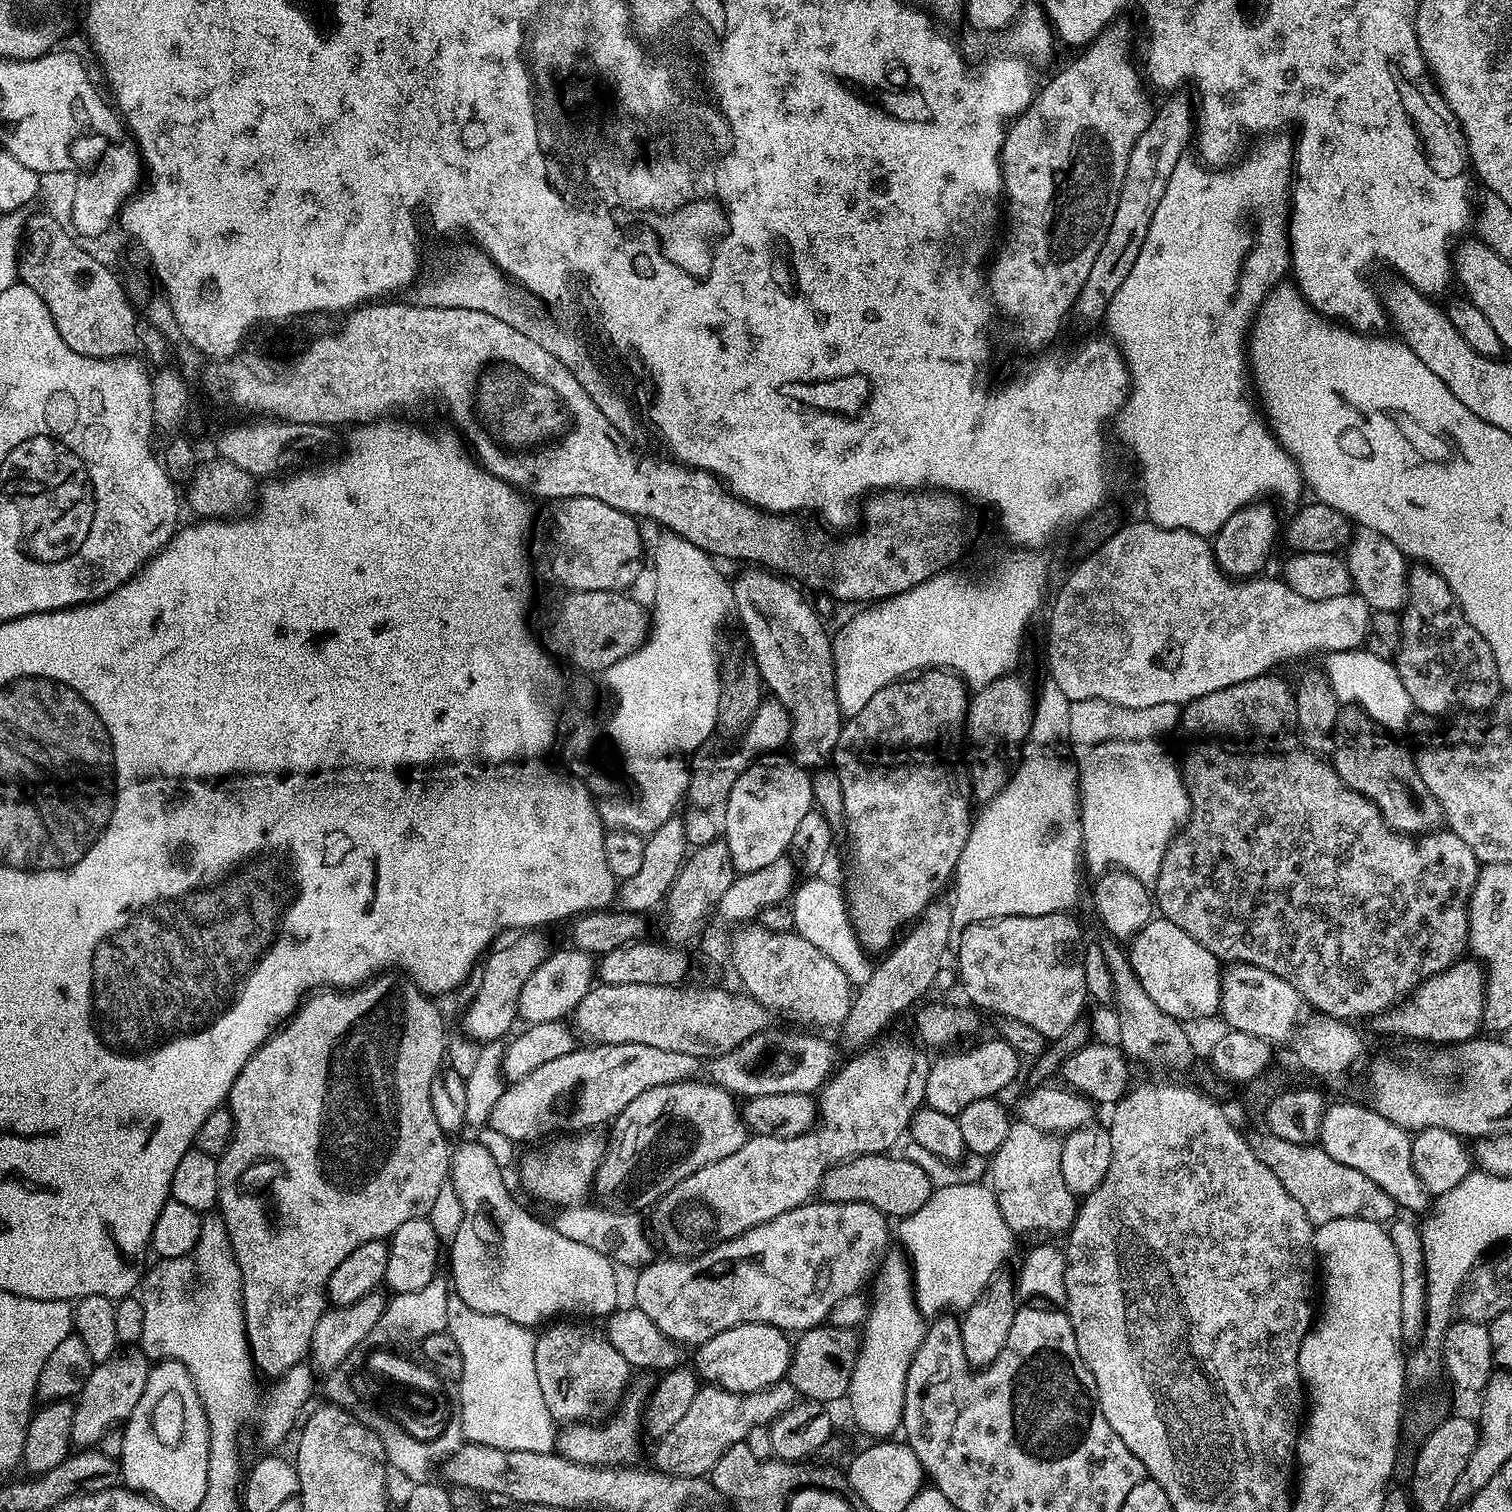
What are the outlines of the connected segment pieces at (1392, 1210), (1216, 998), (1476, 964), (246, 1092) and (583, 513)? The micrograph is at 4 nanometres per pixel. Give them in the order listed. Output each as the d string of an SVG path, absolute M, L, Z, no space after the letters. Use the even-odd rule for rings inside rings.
M1285 1142L1284 1164L1282 1186L1286 1186L1290 1198L1306 1210L1313 1225L1334 1222L1334 1218L1366 1218L1387 1225L1397 1215L1394 1198L1390 1198L1382 1186L1370 1182L1366 1174L1358 1174L1358 1170L1350 1170L1350 1166L1342 1166L1342 1162L1334 1162L1319 1146Z
M1153 918L1148 921L1145 928L1139 932L1137 936L1133 936L1126 948L1126 955L1130 966L1134 970L1134 974L1138 978L1138 982L1142 982L1142 990L1146 990L1146 994L1150 994L1150 1002L1154 1002L1154 1006L1158 1006L1158 1010L1162 1010L1168 1016L1181 1022L1189 1022L1188 1020L1208 1020L1213 1015L1214 1017L1220 1010L1220 989L1222 987L1222 964L1216 959L1214 954L1210 954L1205 946L1199 942L1194 942L1190 938L1190 934L1186 934L1186 930L1178 930L1178 926L1174 926L1174 922L1165 920L1163 918Z
M1461 958L1421 986L1426 988L1430 1020L1434 1020L1440 1030L1440 1046L1459 1046L1481 1035L1480 1023L1486 1020L1486 969L1479 960Z
M396 970L377 974L351 990L313 991L291 1019L260 1045L246 1066L242 1066L238 1078L234 1078L226 1107L235 1124L228 1147L218 1156L218 1208L228 1227L232 1253L236 1255L238 1270L242 1274L248 1349L252 1351L252 1363L263 1375L265 1372L271 1378L279 1378L309 1355L311 1335L325 1312L328 1279L330 1274L334 1274L334 1269L350 1254L354 1254L358 1246L371 1240L387 1241L394 1230L402 1226L402 1222L410 1222L416 1216L427 1217L430 1206L434 1206L434 1198L438 1198L438 1190L442 1190L449 1179L449 1137L434 1118L431 1105L431 1083L446 1060L444 1016L436 1009L436 1004L433 997Z
M569 496L559 501L556 512L556 553L548 568L552 576L573 592L620 592L636 580L640 559L644 556L644 540L640 537L637 517L627 516L598 498Z

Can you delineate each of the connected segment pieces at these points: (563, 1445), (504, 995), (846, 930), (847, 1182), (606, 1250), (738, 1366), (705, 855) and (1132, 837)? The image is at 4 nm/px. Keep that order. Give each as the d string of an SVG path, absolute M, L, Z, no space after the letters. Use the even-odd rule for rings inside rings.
M639 1378L633 1379L626 1399L615 1413L599 1426L564 1426L558 1432L558 1452L568 1460L579 1464L597 1466L628 1466L640 1452L644 1405L650 1400L650 1384Z
M520 934L517 936L520 937L509 948L498 949L499 947L497 947L495 950L489 951L483 961L484 972L478 992L464 1008L466 1009L464 1028L469 1032L465 1033L473 1041L499 1041L513 1031L512 1023L517 1023L518 1020L516 1011L518 994L522 990L522 986L526 984L526 978L530 978L530 974L534 974L534 970L538 966L542 966L542 962L550 954L550 947L548 948L547 942L540 937L540 934Z
M812 878L804 884L799 883L793 893L790 907L795 922L794 930L826 954L854 986L861 986L870 978L873 965L853 929L848 913L847 895L841 885L839 887L822 878Z
M903 1155L855 1156L845 1164L835 1164L820 1183L819 1195L829 1204L862 1202L874 1206L889 1218L913 1216L931 1198L934 1187L922 1168Z
M567 1205L559 1209L556 1218L552 1220L553 1227L564 1238L596 1250L612 1263L621 1267L624 1265L641 1268L655 1259L656 1253L654 1253L653 1243L644 1238L644 1232L646 1236L646 1222L645 1219L643 1222L641 1213L615 1212L603 1206L592 1208L586 1205Z
M739 1324L714 1334L695 1349L694 1371L701 1381L731 1392L757 1392L785 1379L792 1361L793 1341L769 1324Z
M718 838L702 848L695 849L685 859L675 882L670 886L668 895L662 901L664 936L668 939L667 943L672 946L684 946L696 931L697 935L709 919L708 911L711 913L715 909L716 903L722 898L722 894L726 894L730 882L734 882L737 875L727 840Z
M1102 699L1074 701L1070 706L1071 728L1068 740L1071 747L1075 749L1078 746L1100 745L1100 752L1096 752L1096 756L1088 756L1088 764L1084 764L1083 770L1078 773L1080 821L1084 835L1083 863L1095 874L1103 874L1109 869L1119 870L1130 873L1134 879L1147 886L1155 885L1162 858L1173 847L1178 830L1187 825L1188 814L1192 810L1177 761L1175 764L1158 745L1151 744L1150 740L1179 725L1179 709L1173 704L1132 709ZM1126 734L1140 741L1140 748L1132 748L1132 744L1120 744L1120 748L1101 746L1102 742L1122 738Z

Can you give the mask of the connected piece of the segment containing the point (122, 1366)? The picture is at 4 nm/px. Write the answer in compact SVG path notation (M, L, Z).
M139 1350L117 1351L108 1360L93 1367L79 1396L75 1397L75 1408L70 1419L70 1440L77 1449L83 1450L99 1445L107 1432L123 1425L134 1406L138 1406L142 1390L146 1390L149 1367L148 1357Z

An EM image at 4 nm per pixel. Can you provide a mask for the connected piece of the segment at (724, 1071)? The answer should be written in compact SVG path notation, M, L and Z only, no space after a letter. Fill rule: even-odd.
M769 1030L757 1031L755 1035L749 1037L748 1040L742 1041L737 1048L729 1052L722 1053L711 1057L705 1063L703 1059L694 1054L684 1054L673 1050L658 1050L658 1046L642 1046L641 1044L597 1044L595 1046L577 1046L572 1049L570 1054L562 1054L562 1058L553 1058L552 1061L546 1062L542 1066L538 1066L538 1070L530 1070L530 1074L526 1074L526 1078L521 1080L513 1080L503 1089L501 1096L494 1104L492 1112L487 1120L487 1127L498 1130L498 1134L506 1134L506 1138L510 1138L512 1143L517 1146L523 1146L527 1140L540 1140L543 1136L551 1137L553 1134L580 1134L585 1130L596 1130L599 1124L607 1125L609 1122L616 1119L618 1113L626 1110L626 1106L630 1106L630 1102L634 1102L634 1098L638 1098L638 1094L646 1094L646 1090L654 1090L654 1086L662 1086L663 1084L673 1084L674 1082L682 1082L683 1080L694 1080L705 1076L708 1083L714 1084L719 1088L724 1088L725 1091L731 1093L736 1098L753 1098L762 1095L774 1094L802 1094L812 1096L819 1093L820 1089L832 1079L837 1071L838 1065L841 1063L840 1052L828 1040L823 1040L823 1035L813 1034L808 1030L796 1030L800 1032L768 1032Z

